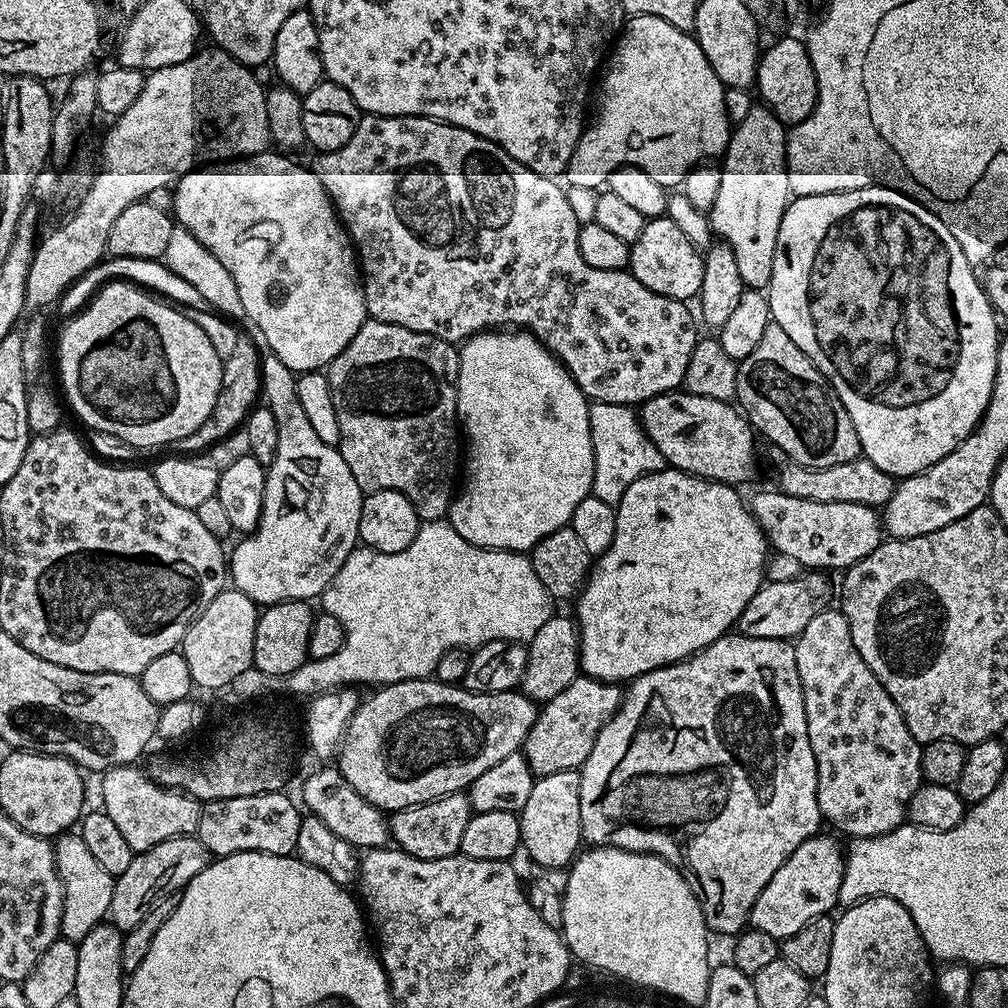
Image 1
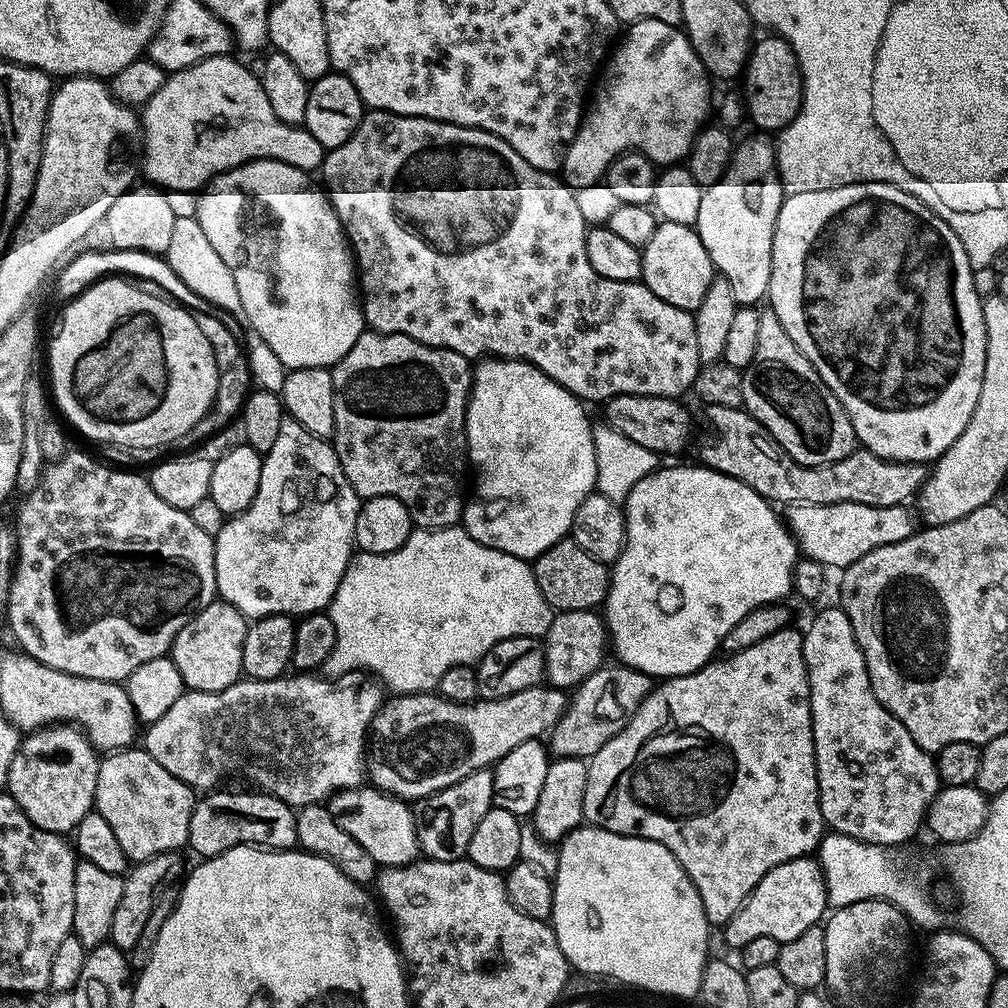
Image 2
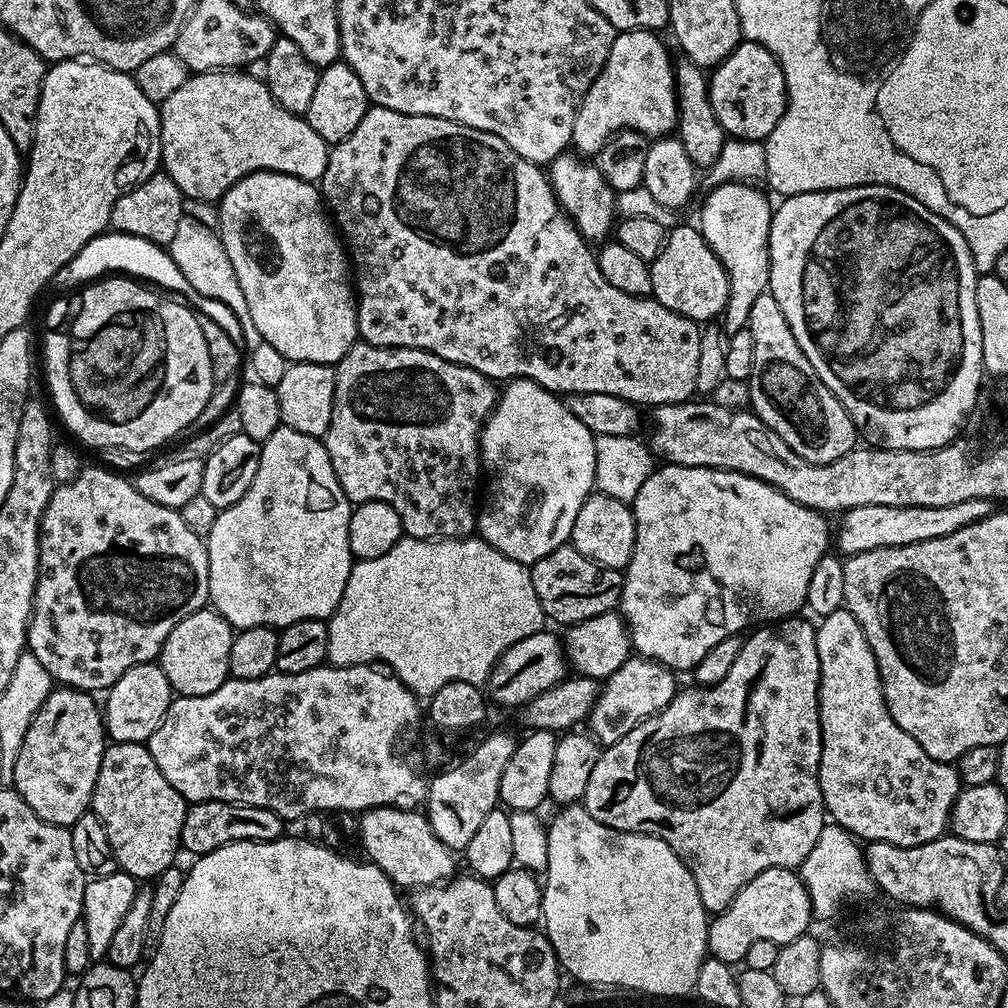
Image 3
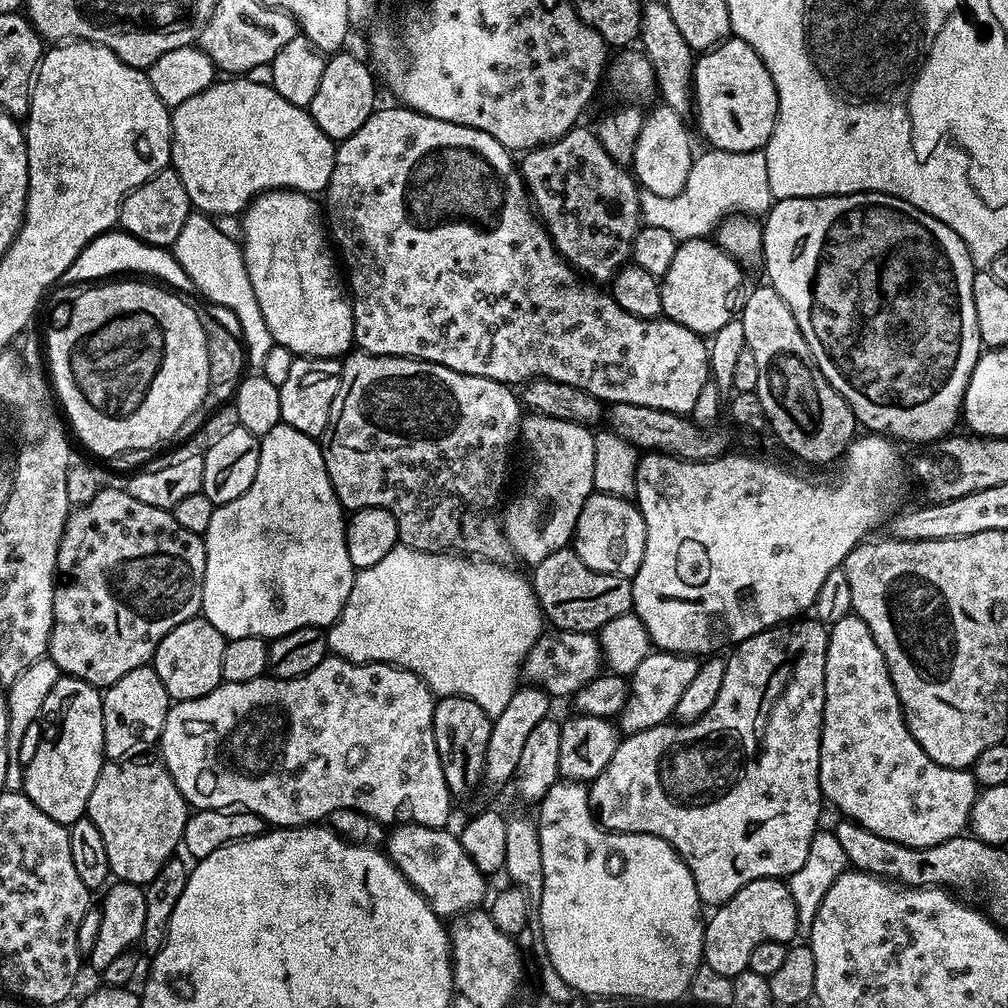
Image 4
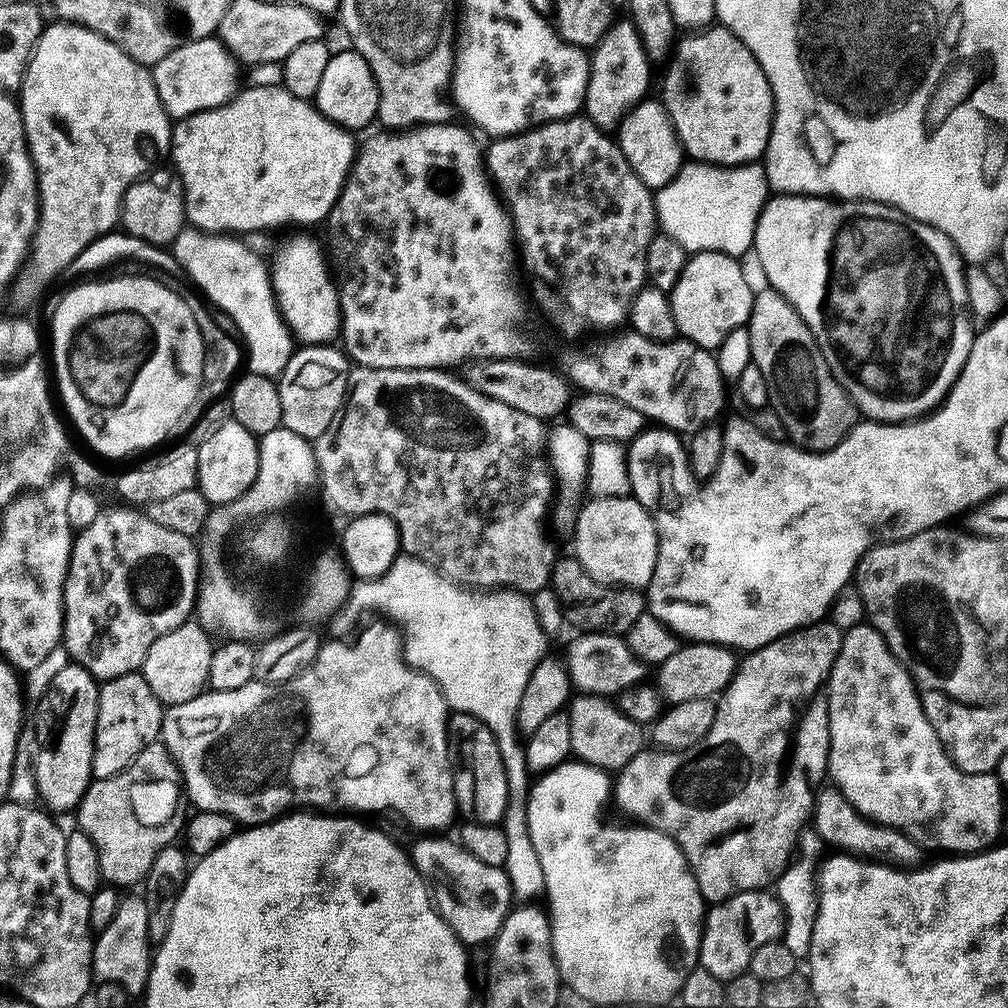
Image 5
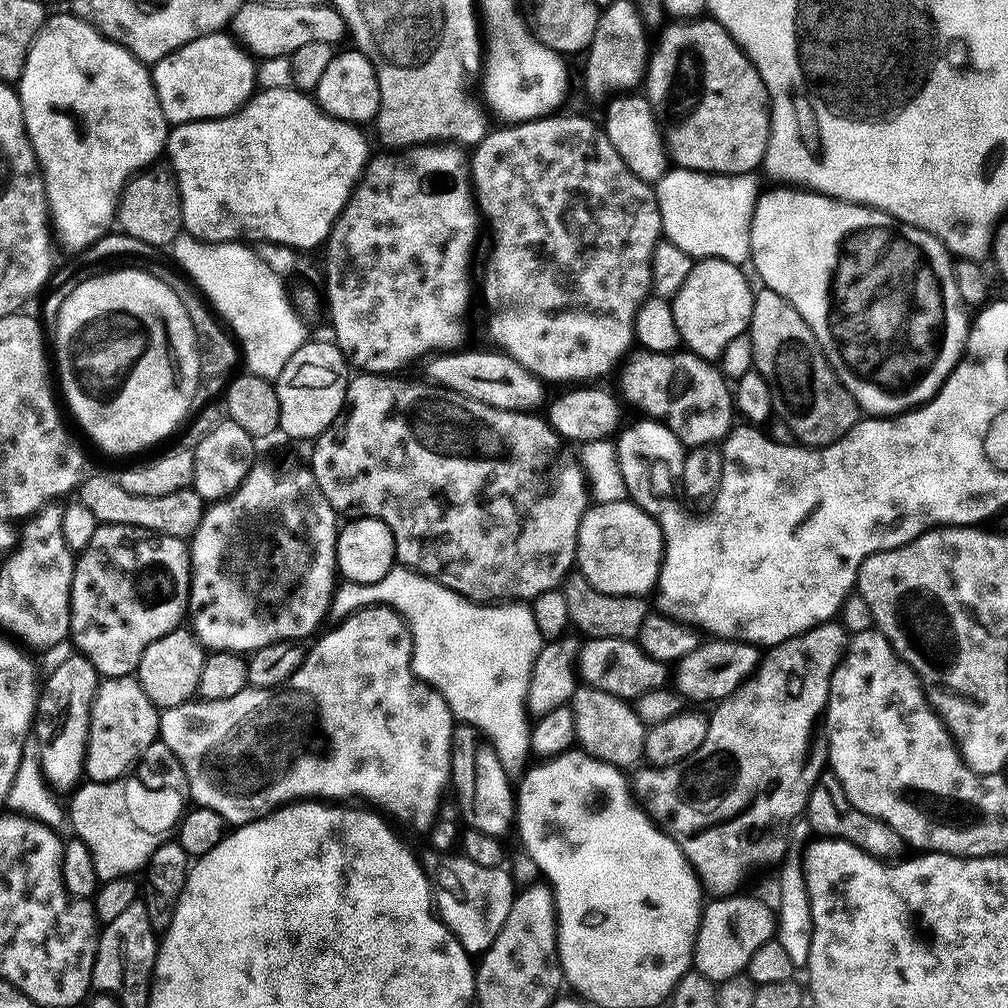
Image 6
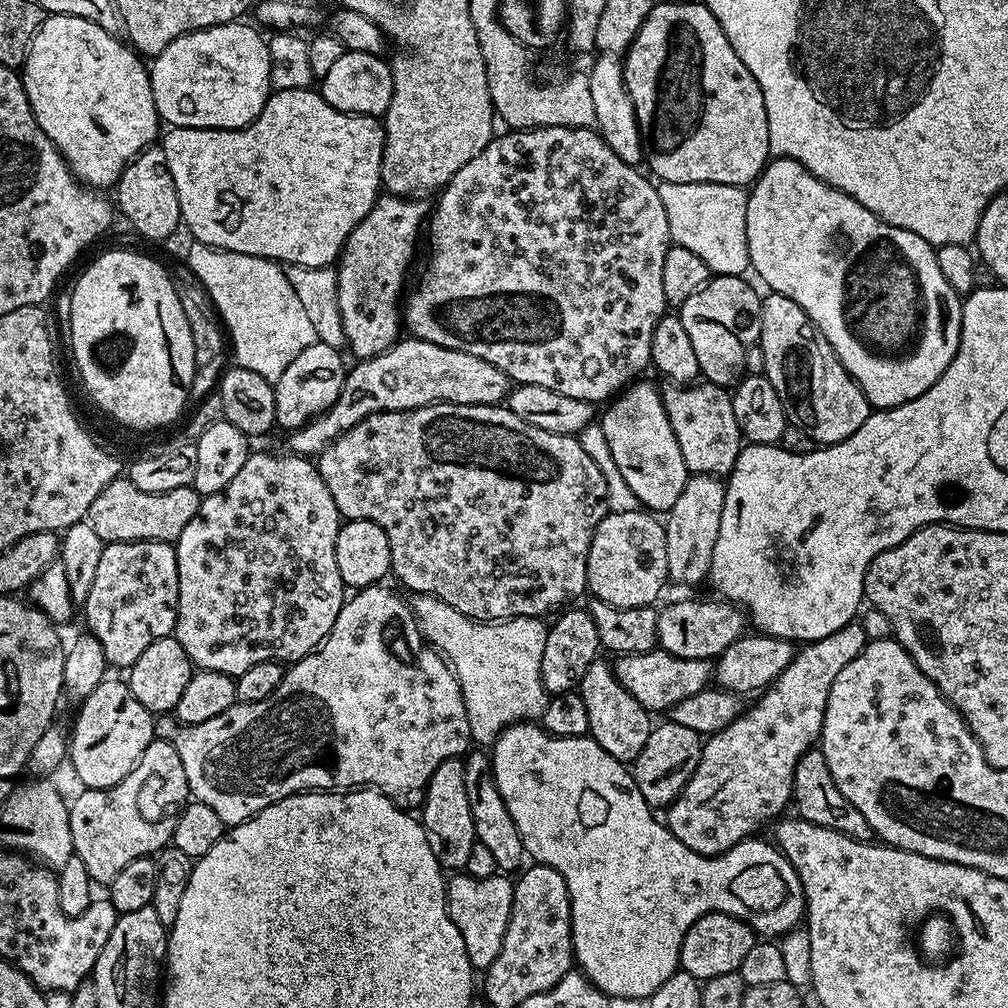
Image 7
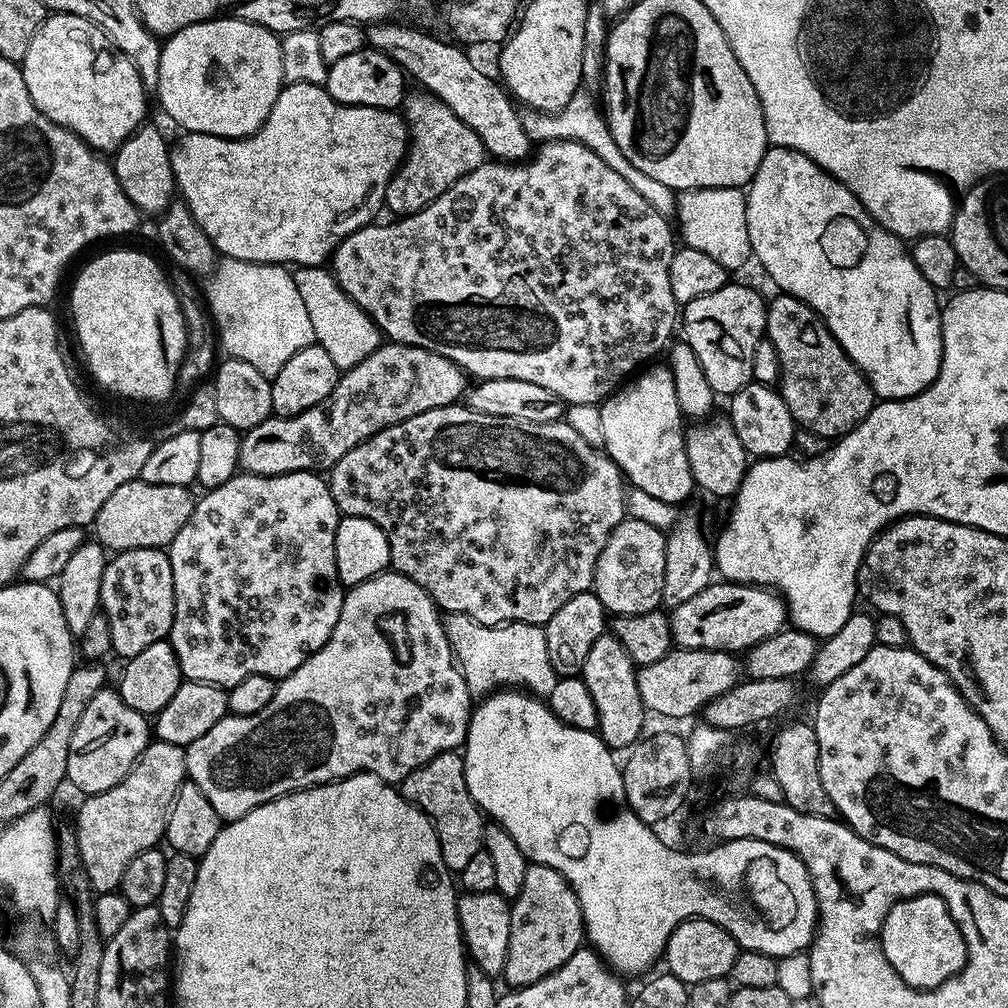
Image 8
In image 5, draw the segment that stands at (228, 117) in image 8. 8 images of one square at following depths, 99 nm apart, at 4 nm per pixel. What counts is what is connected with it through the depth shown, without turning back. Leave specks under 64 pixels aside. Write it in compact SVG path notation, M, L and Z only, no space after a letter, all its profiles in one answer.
M209 38L178 46L151 69L151 74L158 98L169 117L183 118L207 108L217 108L232 99L238 91L236 68L238 64L232 53L219 39Z

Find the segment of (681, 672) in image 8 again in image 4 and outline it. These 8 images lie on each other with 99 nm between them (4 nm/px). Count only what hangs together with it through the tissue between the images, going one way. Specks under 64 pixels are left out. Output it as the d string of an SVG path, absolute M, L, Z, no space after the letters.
M548 630L534 642L530 654L524 660L522 676L529 685L544 689L549 697L571 698L601 672L600 641L593 633Z

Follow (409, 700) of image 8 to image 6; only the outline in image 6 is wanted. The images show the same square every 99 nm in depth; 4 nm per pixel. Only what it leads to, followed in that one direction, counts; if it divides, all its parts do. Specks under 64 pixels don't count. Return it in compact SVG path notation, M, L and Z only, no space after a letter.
M360 606L355 609L337 628L332 628L316 645L307 649L302 665L288 683L278 688L247 687L234 698L206 701L199 699L182 706L165 708L160 712L160 735L170 750L182 762L188 779L189 797L199 807L209 808L232 826L251 824L261 816L289 803L300 802L305 798L323 798L328 802L344 802L347 796L369 796L377 809L383 810L389 817L397 816L405 820L412 828L422 834L427 833L441 815L440 799L444 796L444 787L448 784L448 775L452 772L452 724L454 717L450 706L430 684L425 684L412 673L412 632L402 617L387 606Z

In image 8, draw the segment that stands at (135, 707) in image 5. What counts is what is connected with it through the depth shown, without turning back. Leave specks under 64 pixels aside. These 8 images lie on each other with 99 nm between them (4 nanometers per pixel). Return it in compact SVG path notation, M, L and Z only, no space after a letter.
M104 687L86 706L78 726L74 726L74 738L70 738L70 758L66 758L67 783L73 784L83 794L105 792L122 778L136 764L136 759L150 742L150 720L138 710L130 710L122 702L119 691Z

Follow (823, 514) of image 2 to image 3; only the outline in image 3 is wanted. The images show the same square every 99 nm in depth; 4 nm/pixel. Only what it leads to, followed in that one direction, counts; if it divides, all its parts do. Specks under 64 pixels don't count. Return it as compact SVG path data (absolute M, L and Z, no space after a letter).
M967 500L954 506L858 506L854 510L843 513L839 517L840 529L835 529L834 544L845 557L857 556L875 548L893 548L894 546L910 546L919 540L942 538L946 534L954 534L954 530L962 530L962 526L970 526L994 511L993 501Z

